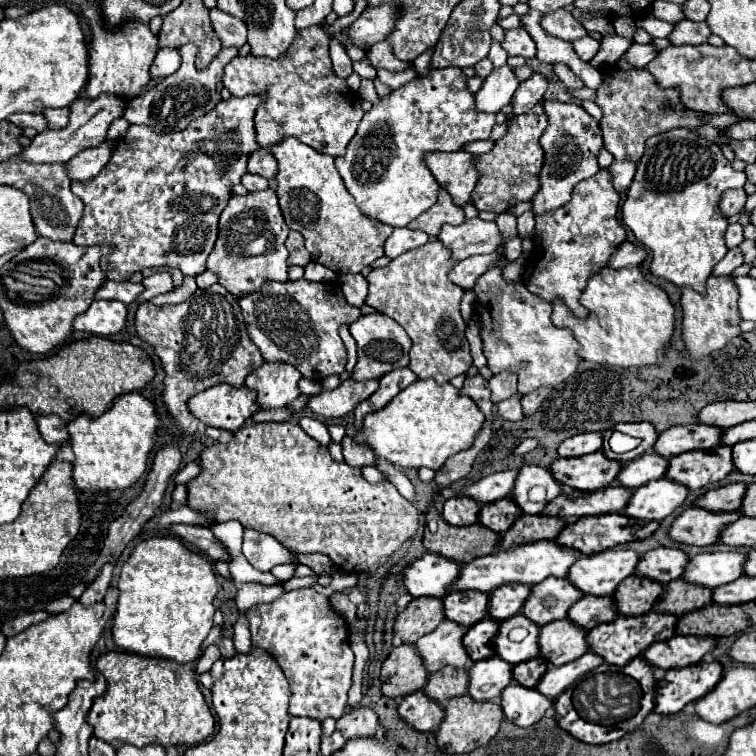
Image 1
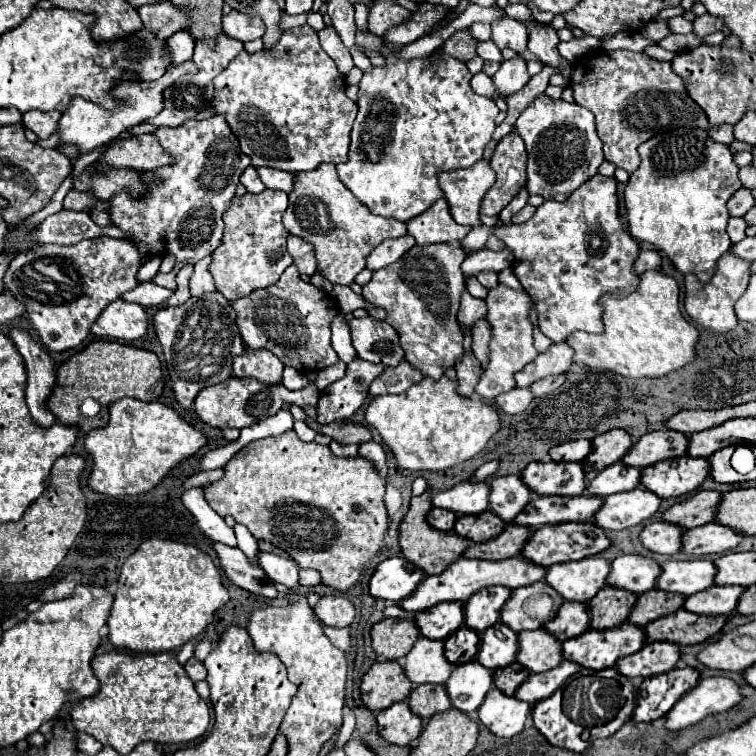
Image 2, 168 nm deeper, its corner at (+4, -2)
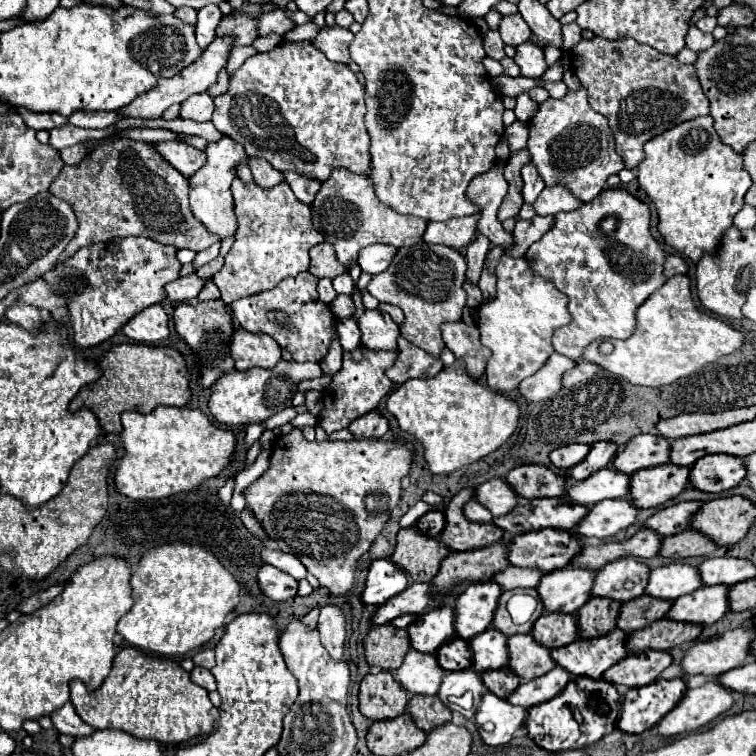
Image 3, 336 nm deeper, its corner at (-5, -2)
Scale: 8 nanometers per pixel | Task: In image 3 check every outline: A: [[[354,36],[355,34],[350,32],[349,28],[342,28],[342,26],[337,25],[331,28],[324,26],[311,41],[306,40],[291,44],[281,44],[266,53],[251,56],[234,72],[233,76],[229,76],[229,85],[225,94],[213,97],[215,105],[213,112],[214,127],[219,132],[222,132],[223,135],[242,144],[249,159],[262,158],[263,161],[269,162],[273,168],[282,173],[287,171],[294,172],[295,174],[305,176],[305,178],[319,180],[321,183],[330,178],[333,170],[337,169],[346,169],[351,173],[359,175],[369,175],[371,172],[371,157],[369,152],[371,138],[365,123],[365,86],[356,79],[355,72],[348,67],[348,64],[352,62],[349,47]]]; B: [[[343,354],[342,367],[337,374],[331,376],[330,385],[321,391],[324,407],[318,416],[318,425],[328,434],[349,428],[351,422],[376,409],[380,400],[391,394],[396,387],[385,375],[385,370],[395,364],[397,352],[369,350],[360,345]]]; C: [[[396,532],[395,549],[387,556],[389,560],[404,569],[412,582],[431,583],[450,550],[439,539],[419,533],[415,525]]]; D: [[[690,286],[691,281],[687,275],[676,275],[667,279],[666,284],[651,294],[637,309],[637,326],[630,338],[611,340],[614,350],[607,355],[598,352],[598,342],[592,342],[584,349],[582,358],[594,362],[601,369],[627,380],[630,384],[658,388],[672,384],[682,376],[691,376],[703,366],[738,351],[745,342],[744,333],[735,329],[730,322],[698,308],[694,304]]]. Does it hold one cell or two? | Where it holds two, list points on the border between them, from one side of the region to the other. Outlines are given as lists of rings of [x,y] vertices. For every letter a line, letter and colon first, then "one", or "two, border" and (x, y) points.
A: two, border (311, 41), (329, 59), (347, 65)
B: one
C: one
D: one

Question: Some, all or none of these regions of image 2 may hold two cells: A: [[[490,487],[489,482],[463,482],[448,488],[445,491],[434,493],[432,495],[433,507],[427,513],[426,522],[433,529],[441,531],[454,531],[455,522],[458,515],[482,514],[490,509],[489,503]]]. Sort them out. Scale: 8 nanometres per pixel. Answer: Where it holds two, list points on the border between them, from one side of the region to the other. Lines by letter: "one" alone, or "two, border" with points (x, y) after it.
A: two, border (433, 507), (450, 509), (457, 515)

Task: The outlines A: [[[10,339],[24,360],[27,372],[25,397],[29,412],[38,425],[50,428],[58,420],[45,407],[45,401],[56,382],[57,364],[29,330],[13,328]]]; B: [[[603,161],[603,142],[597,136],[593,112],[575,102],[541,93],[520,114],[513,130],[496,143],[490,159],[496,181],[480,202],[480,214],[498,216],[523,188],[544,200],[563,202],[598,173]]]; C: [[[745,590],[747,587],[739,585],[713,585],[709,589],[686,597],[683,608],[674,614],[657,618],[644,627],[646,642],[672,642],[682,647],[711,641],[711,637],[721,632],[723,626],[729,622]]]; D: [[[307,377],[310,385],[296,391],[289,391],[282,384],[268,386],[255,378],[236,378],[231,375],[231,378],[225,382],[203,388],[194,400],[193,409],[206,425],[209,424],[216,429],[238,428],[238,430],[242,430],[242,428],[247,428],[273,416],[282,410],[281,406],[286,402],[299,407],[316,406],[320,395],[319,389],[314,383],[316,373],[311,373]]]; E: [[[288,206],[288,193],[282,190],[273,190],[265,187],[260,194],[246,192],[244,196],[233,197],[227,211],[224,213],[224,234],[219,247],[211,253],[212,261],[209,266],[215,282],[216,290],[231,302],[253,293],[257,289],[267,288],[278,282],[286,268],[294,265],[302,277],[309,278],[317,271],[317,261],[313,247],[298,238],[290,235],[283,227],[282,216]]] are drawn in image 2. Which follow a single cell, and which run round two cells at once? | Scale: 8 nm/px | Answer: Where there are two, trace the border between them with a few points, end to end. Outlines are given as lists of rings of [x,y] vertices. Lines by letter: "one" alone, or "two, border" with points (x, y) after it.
A: one
B: two, border (515, 126), (519, 137), (524, 142), (527, 155), (525, 169), (526, 187)
C: two, border (682, 608), (705, 615), (730, 615)
D: one
E: two, border (290, 235), (285, 240), (285, 247), (292, 260), (292, 264)

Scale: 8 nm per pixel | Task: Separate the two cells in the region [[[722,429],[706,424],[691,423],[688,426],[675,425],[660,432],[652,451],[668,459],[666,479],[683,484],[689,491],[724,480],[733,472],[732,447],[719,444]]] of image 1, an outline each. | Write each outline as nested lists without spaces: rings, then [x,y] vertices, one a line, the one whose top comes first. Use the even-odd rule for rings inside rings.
[[[706,424],[675,425],[659,433],[652,451],[668,459],[692,450],[712,450],[718,447],[722,431]]]
[[[719,444],[712,450],[692,450],[668,458],[665,477],[692,491],[724,480],[733,470],[732,447]]]

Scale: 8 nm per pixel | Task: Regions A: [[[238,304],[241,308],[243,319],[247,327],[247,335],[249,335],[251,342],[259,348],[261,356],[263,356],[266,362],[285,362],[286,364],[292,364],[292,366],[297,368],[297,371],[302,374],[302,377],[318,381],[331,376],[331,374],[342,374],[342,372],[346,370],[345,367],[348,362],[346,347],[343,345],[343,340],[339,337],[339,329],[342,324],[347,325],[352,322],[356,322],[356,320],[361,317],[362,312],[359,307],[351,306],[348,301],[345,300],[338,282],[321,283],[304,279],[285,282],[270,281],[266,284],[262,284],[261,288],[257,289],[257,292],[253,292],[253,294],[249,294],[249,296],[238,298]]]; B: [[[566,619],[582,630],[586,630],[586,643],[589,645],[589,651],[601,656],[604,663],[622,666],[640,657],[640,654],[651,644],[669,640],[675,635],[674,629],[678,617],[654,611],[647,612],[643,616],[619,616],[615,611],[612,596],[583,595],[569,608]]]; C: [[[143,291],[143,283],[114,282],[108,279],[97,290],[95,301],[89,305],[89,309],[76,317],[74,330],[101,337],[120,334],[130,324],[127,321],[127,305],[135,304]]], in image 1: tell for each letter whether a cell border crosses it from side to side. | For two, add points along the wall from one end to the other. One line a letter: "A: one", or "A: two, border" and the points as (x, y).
A: one
B: two, border (618, 615), (611, 621), (599, 623), (587, 633)
C: two, border (95, 299), (118, 300), (126, 305)

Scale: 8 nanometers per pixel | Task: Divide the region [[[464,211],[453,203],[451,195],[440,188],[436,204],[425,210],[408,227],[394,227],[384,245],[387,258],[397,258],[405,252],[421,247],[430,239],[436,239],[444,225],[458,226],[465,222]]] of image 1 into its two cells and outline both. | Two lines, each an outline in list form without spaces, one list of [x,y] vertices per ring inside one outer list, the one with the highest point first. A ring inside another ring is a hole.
[[[440,188],[436,204],[425,210],[417,219],[411,220],[408,227],[411,230],[421,230],[425,232],[430,239],[436,239],[444,225],[458,226],[465,222],[464,211],[453,203],[451,195]]]
[[[394,227],[384,245],[384,255],[387,258],[397,258],[405,252],[421,247],[430,241],[430,236],[421,230],[411,230],[409,227]]]

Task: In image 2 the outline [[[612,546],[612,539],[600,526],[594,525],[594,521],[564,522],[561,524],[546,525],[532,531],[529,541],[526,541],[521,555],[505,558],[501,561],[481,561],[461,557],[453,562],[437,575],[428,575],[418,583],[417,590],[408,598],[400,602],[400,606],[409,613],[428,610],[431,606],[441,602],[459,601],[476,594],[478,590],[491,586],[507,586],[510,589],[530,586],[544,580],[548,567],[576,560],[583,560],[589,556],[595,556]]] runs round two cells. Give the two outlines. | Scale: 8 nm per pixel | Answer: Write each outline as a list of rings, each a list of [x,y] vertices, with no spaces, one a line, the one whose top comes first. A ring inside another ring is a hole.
[[[594,521],[564,522],[546,525],[532,531],[529,541],[526,541],[521,555],[538,566],[550,567],[563,562],[583,560],[595,556],[612,546],[612,539]]]
[[[518,555],[512,558],[505,558],[501,561],[481,561],[481,559],[471,559],[461,557],[457,562],[453,562],[449,568],[446,568],[437,575],[428,575],[418,583],[417,590],[413,591],[408,598],[400,602],[400,606],[409,613],[428,610],[431,606],[441,602],[459,601],[465,602],[466,599],[476,594],[478,590],[491,586],[507,586],[510,589],[530,586],[544,580],[547,575],[548,567],[538,566],[530,562],[525,556]]]

